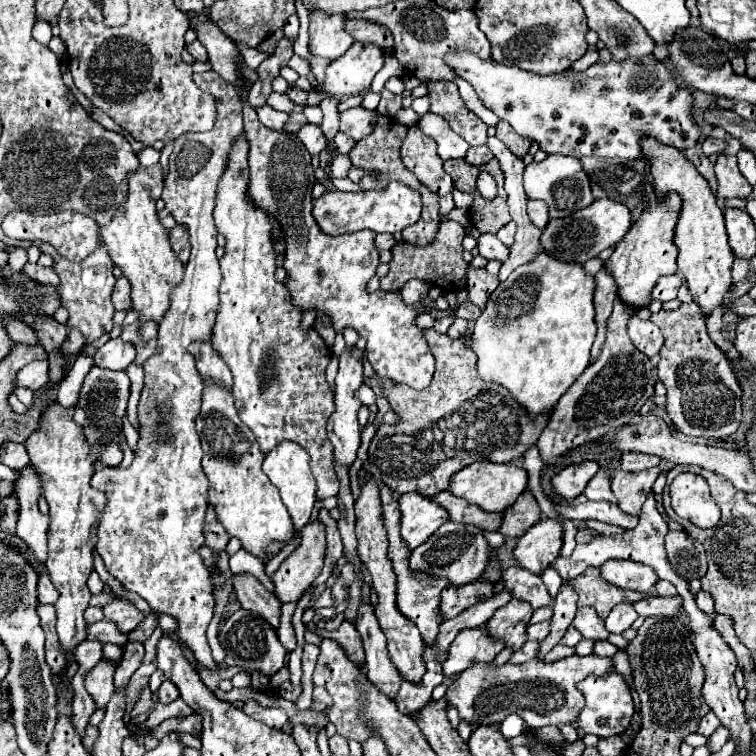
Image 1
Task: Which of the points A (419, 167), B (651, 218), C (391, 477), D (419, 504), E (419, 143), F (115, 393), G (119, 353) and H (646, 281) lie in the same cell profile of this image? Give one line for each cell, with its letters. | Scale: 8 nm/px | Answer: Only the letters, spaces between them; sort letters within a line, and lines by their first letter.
A E
B H
C
D
F
G

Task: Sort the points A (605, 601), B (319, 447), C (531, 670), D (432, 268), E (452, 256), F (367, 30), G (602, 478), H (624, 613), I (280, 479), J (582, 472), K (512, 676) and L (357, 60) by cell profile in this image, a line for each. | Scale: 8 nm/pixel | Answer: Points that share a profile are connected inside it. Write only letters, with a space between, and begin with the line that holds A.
A
B
C K
D E
F
G
H
I
J
L

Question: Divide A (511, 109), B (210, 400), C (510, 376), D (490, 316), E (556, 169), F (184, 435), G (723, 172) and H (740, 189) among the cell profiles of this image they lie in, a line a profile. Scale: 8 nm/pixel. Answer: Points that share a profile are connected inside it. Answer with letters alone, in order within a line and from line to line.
A
B
C D
E
F
G H

